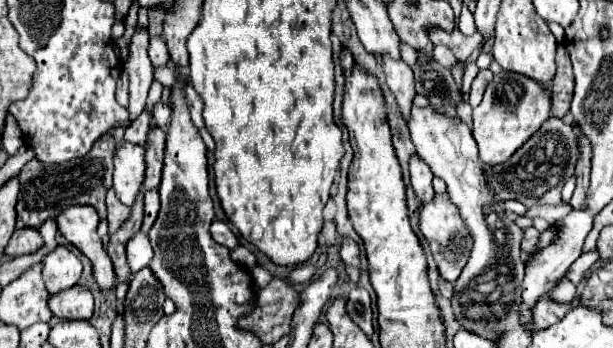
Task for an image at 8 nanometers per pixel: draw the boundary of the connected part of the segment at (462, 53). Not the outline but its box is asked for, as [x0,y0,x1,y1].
[430,28,482,62]

